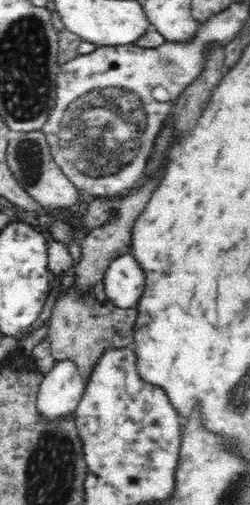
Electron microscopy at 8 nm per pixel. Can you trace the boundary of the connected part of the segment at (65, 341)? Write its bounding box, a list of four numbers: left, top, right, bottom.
[47,284,137,380]

